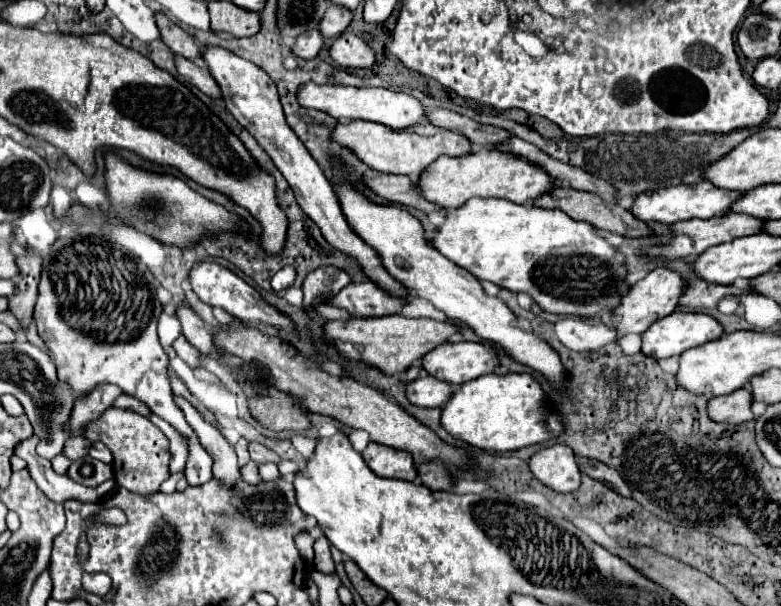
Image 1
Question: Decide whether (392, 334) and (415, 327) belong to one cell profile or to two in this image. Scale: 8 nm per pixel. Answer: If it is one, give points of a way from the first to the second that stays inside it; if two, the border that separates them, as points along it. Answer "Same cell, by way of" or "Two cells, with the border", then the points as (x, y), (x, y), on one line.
Same cell, by way of (403, 323)

